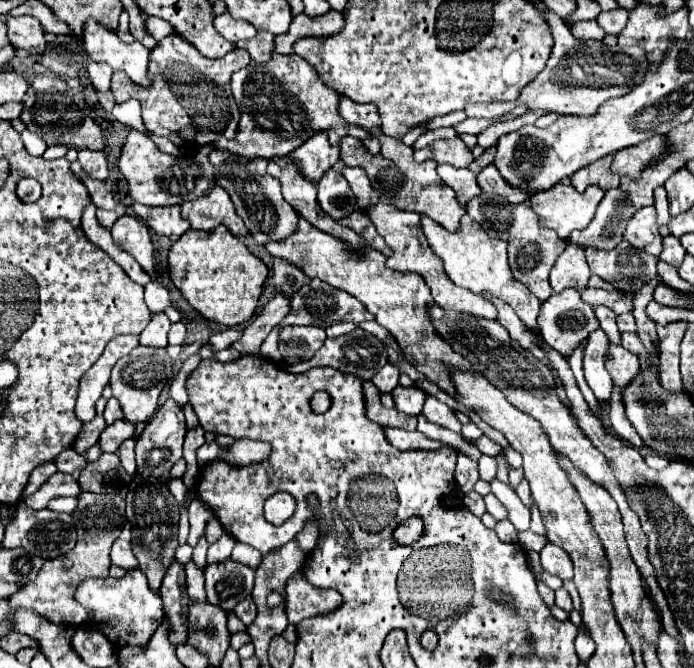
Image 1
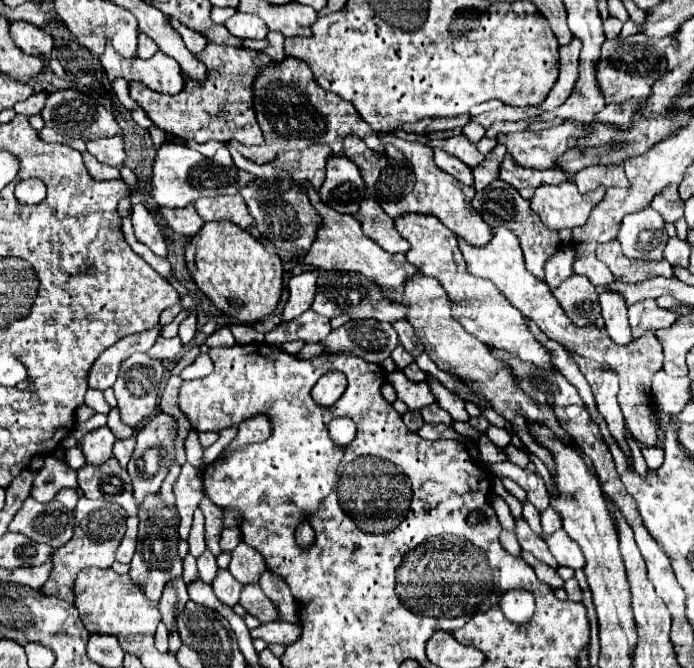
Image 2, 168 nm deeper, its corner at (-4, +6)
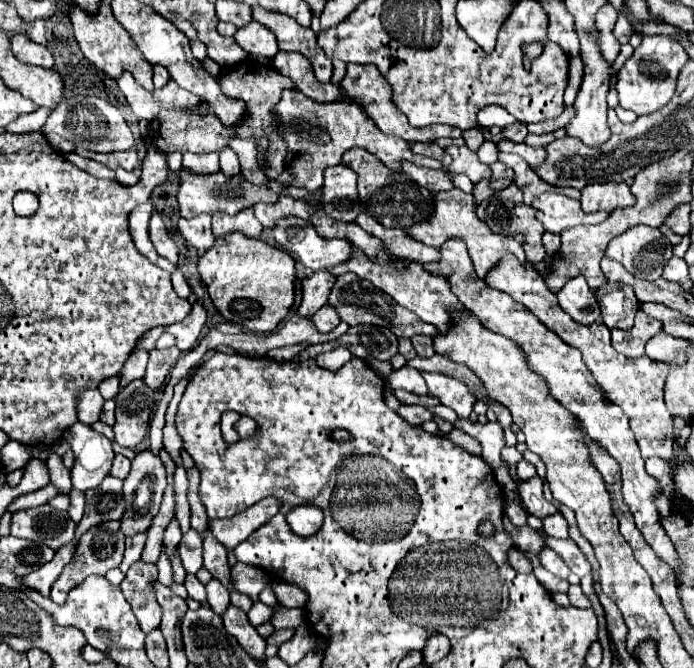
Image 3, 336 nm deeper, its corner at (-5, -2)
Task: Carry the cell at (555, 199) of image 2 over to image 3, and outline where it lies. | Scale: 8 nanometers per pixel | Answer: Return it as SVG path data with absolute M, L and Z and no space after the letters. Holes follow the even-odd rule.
M555 192L541 194L531 206L537 210L537 220L541 220L545 230L553 234L561 234L563 230L579 224L599 224L607 218L607 212L585 214L579 200Z

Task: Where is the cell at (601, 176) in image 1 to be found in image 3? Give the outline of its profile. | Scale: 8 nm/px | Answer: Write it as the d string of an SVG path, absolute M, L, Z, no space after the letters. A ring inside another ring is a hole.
M603 182L603 184L587 184L581 190L583 212L613 212L615 208L627 208L635 204L635 196L629 186L623 182Z

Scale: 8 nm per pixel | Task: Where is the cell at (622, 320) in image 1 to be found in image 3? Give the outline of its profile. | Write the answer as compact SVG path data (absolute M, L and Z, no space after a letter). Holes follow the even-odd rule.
M513 254L503 260L503 264L495 266L495 272L487 274L485 280L491 288L501 290L509 294L513 300L529 308L547 328L551 328L563 342L577 348L583 354L583 362L595 376L597 384L603 388L605 398L613 404L617 404L629 418L631 430L637 436L637 444L641 450L641 456L647 458L661 458L671 466L671 476L675 476L675 436L673 436L673 416L667 412L663 402L663 388L667 380L669 366L663 362L655 362L649 356L641 358L627 358L611 346L609 340L609 328L605 324L591 324L583 326L571 320L567 312L563 312L557 304L557 296L543 284L543 278L537 274L533 264L523 266Z

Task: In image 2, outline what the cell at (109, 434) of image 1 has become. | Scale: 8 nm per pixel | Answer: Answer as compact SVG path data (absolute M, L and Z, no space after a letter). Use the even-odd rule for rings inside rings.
M102 426L94 432L88 432L80 442L80 446L86 454L86 462L90 462L90 464L106 462L112 456L114 442L116 442L116 436L112 434L112 430L108 426Z

